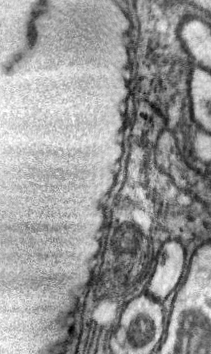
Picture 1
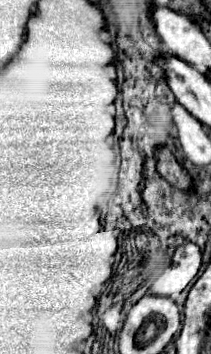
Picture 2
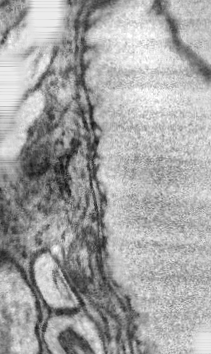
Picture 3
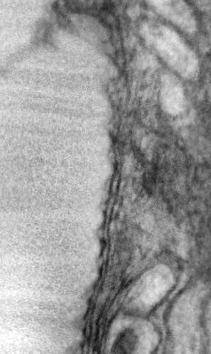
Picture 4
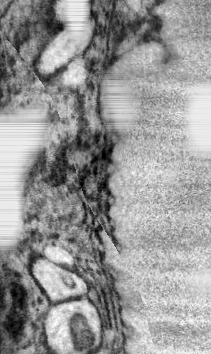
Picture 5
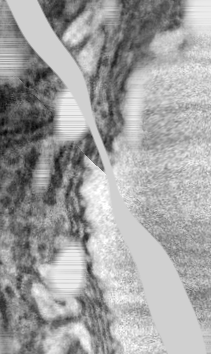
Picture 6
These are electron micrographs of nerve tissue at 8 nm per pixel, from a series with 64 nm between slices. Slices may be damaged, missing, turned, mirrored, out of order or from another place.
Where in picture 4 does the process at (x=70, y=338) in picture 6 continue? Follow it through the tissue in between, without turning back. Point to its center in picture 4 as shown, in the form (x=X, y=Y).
(x=129, y=340)

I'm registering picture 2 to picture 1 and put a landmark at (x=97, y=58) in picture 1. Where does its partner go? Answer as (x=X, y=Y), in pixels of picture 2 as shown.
(x=80, y=69)

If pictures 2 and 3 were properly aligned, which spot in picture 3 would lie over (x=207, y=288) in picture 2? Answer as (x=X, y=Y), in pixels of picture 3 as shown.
(x=16, y=293)

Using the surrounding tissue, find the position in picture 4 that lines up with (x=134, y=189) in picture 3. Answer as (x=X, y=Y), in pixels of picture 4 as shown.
(x=71, y=190)

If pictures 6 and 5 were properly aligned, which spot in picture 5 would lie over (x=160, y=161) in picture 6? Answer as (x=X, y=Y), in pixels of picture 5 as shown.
(x=157, y=171)

